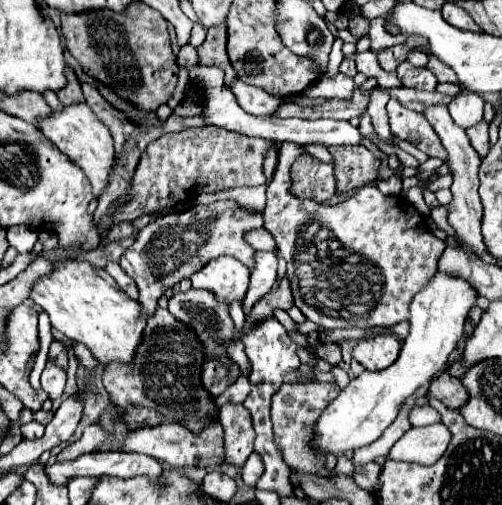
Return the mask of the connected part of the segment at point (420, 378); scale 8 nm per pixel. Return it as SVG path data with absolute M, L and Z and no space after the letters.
M434 274L430 284L418 292L410 304L410 334L404 340L398 360L386 370L364 370L350 380L350 384L340 390L314 422L310 448L318 460L328 462L328 456L338 460L350 450L370 446L382 436L382 432L396 420L400 406L408 396L412 396L422 384L428 384L428 380L446 364L464 332L464 322L468 310L474 306L474 296L474 288L464 280L452 278L450 274Z

